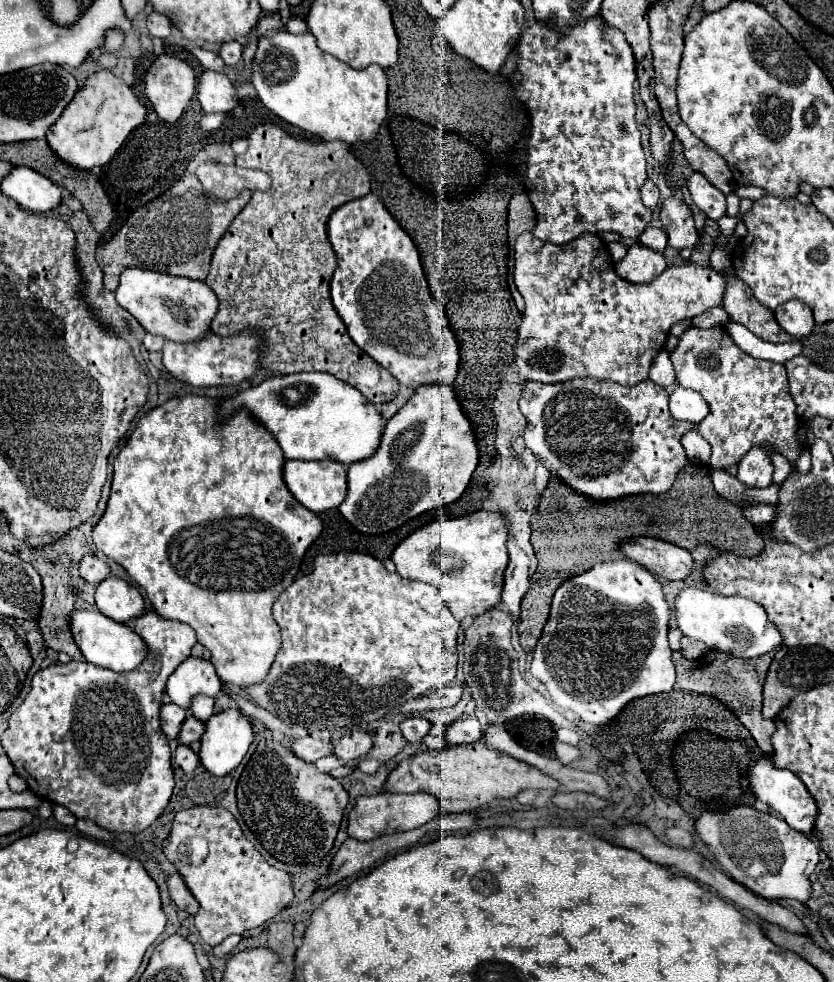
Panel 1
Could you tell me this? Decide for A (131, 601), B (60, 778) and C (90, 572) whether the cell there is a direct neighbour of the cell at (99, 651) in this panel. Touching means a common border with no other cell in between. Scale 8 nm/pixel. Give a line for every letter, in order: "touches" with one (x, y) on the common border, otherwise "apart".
A: touches (110, 618)
B: touches (128, 671)
C: apart

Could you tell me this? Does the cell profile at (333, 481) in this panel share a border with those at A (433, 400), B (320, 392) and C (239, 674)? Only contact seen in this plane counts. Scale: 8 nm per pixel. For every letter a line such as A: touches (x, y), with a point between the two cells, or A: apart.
A: touches (347, 488)
B: touches (318, 459)
C: touches (293, 495)

